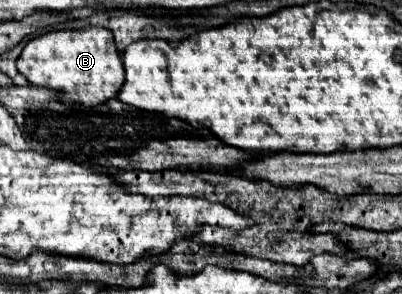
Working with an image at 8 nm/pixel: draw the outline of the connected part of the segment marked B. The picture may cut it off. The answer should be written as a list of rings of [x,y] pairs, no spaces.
[[[100,26],[84,30],[58,30],[32,38],[22,50],[16,66],[30,84],[58,92],[62,102],[76,102],[84,106],[98,106],[116,98],[124,82],[122,58],[114,46],[114,36],[110,30]]]

